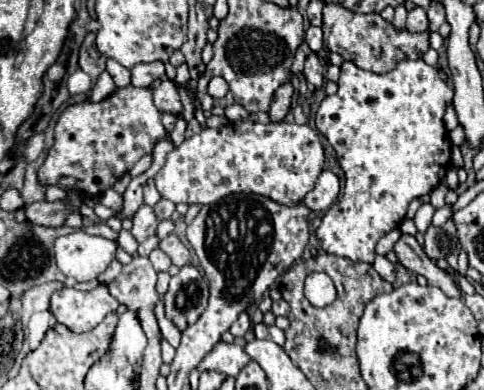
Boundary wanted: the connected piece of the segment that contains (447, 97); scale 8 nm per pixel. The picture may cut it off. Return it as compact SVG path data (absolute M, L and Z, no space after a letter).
M421 58L399 62L387 74L373 74L357 68L353 62L343 62L337 86L337 94L325 96L319 104L315 126L337 154L337 160L345 172L345 188L341 200L325 212L315 236L321 250L327 254L373 264L377 240L399 228L409 202L431 194L451 164L451 140L443 124L443 114L453 100L453 90L441 80L437 68L425 64Z

